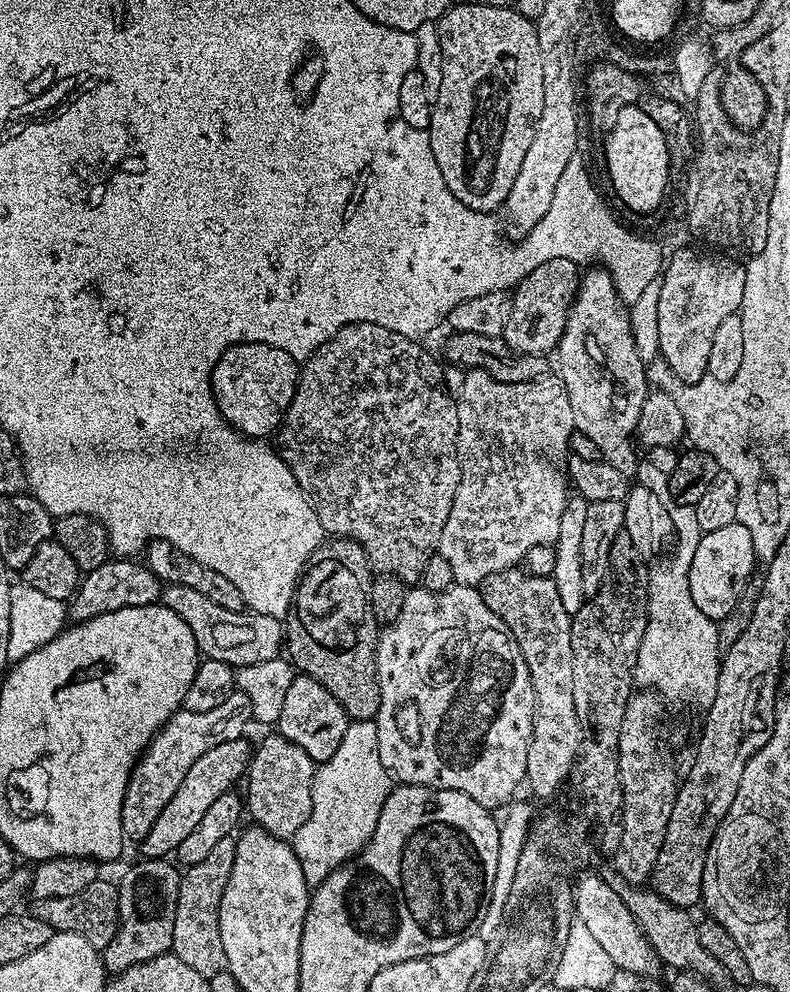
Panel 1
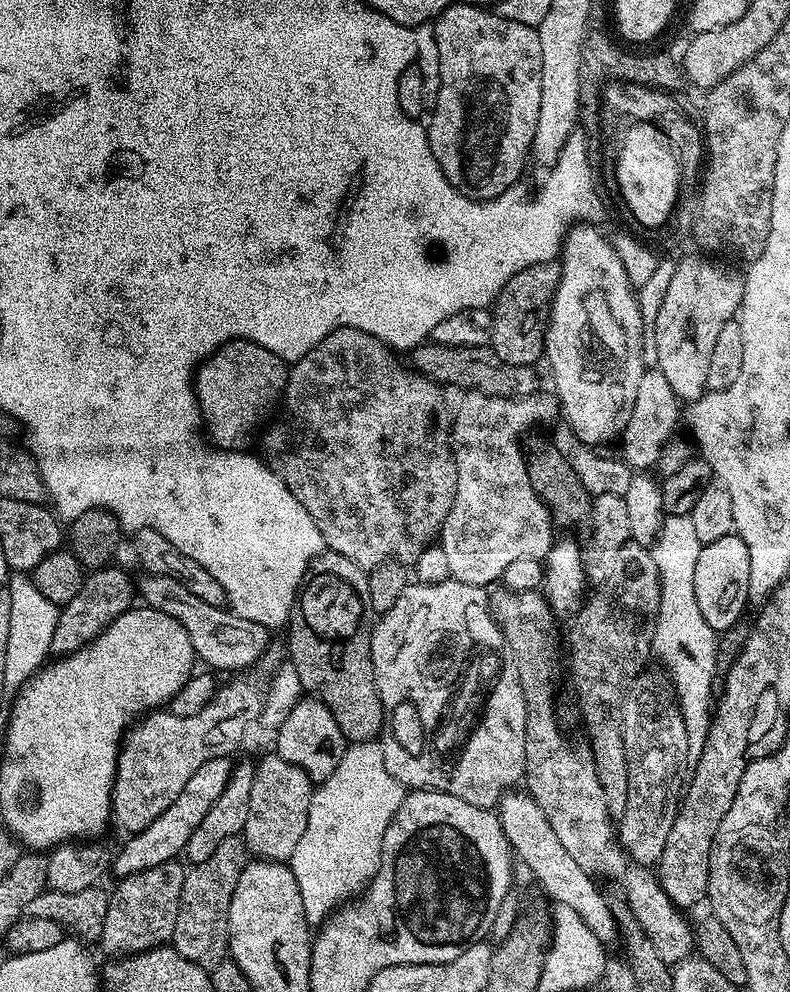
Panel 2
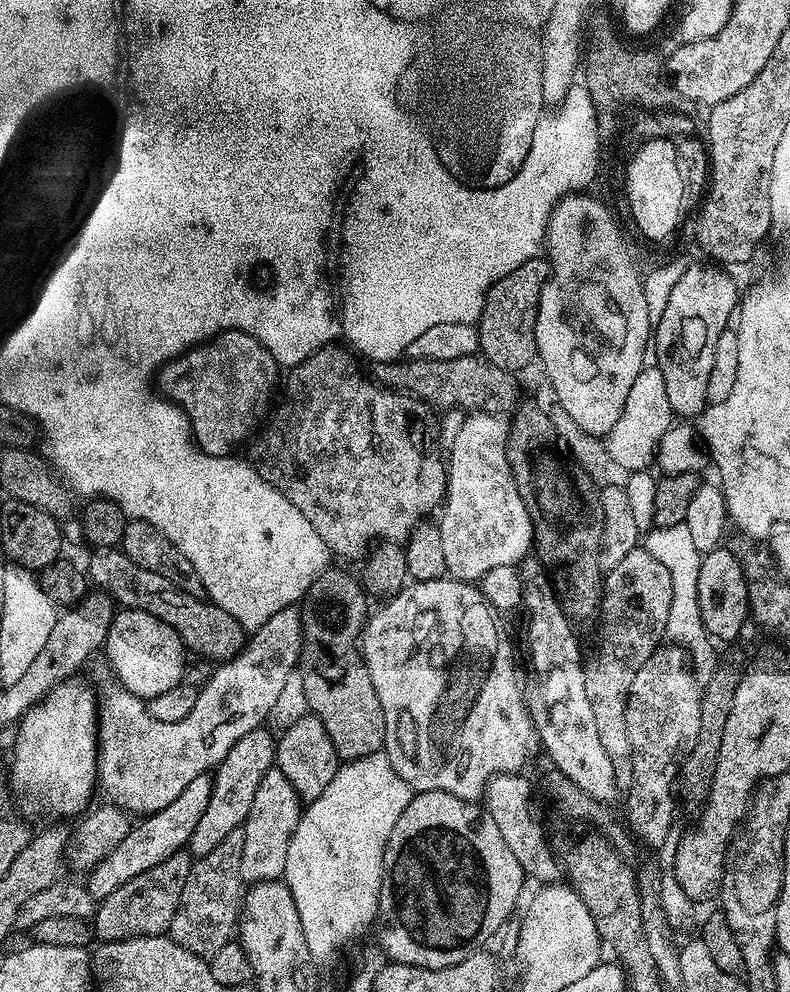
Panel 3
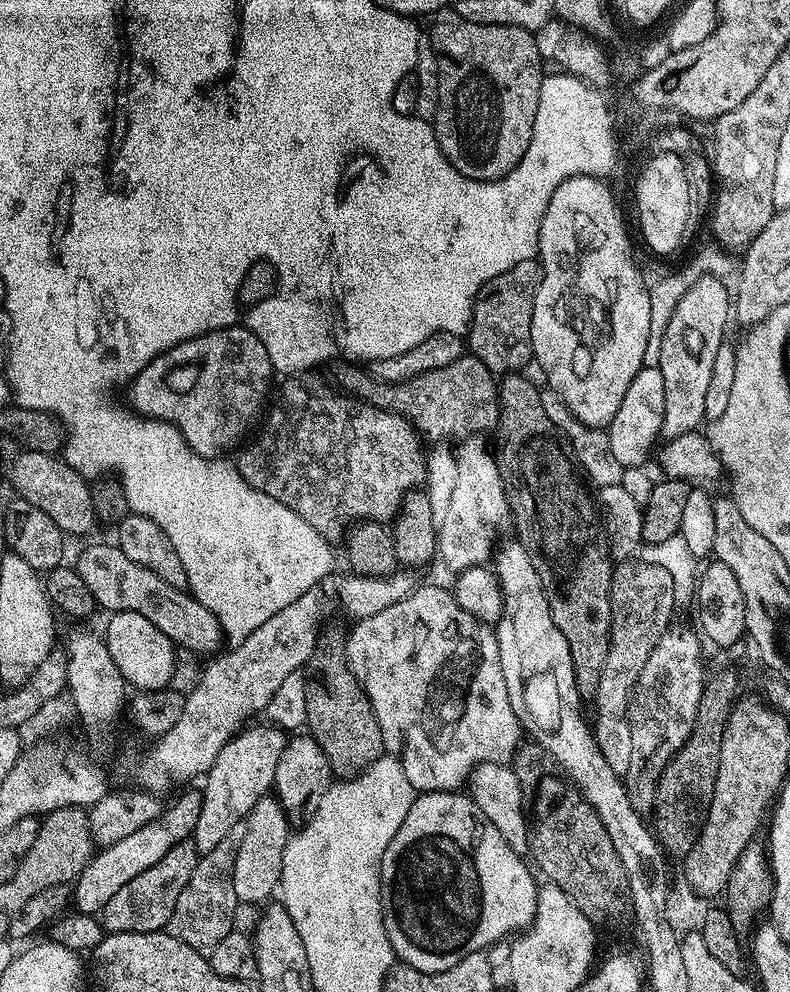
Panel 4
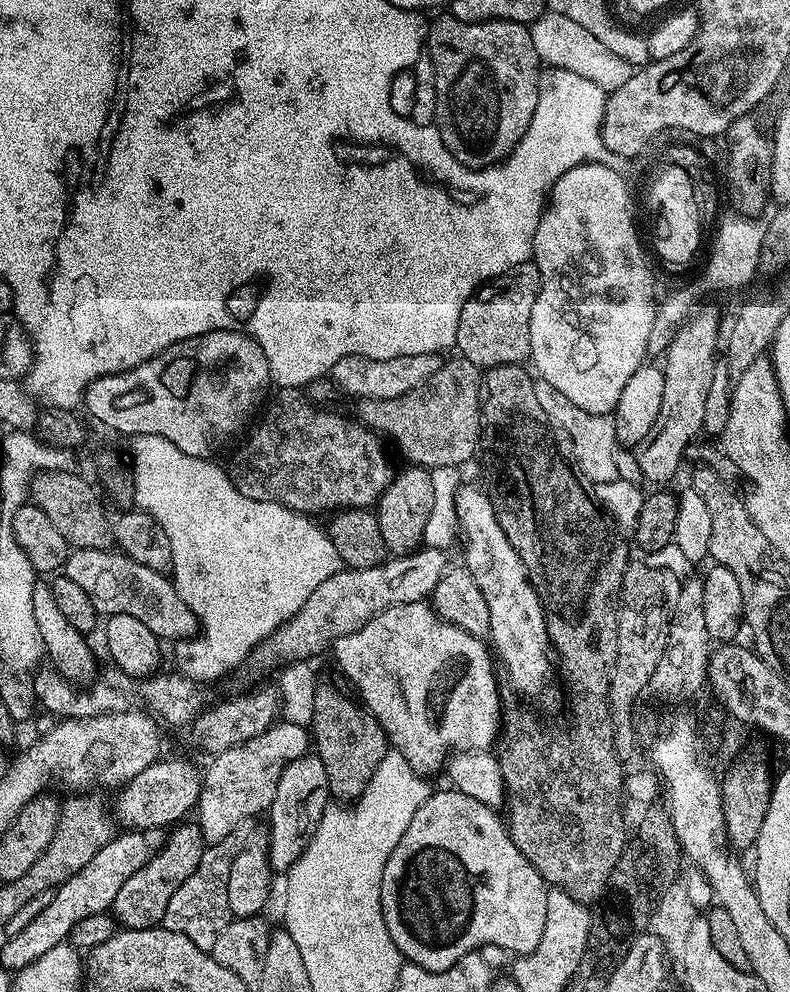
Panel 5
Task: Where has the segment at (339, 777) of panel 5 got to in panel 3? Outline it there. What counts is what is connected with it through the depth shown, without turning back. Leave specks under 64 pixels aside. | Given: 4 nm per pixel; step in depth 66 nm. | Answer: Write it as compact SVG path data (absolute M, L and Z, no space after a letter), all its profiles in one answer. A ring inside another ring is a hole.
M332 571L321 572L302 597L304 637L298 673L305 691L307 711L319 718L322 726L326 726L326 734L330 736L330 742L334 744L337 756L341 761L347 762L383 749L386 722L382 714L382 706L378 702L378 694L374 694L370 674L364 665L364 657L360 654L360 634L364 630L364 621L370 615L369 597L355 575L347 576L344 572Z

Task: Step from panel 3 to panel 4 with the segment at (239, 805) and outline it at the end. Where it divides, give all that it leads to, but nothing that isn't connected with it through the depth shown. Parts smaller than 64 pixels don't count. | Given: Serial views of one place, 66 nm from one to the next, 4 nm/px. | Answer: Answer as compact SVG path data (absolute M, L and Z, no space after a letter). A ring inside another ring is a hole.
M268 722L255 724L237 732L236 737L226 742L226 746L222 746L218 758L214 758L214 766L210 766L210 770L203 777L198 826L192 828L190 837L196 845L197 853L214 850L214 846L218 846L218 842L222 842L222 838L226 838L226 834L234 830L234 826L247 820L256 803L273 791L278 758L282 758L290 736L283 728Z

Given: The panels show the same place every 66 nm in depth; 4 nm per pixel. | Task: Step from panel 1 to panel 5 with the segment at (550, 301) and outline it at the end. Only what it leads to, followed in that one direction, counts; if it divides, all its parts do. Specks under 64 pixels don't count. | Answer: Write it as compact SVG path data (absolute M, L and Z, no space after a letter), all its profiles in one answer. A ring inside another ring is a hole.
M521 262L518 266L507 269L501 276L494 276L488 283L480 285L469 300L462 306L462 314L456 318L455 351L461 357L474 362L477 368L487 370L503 364L524 364L531 357L530 346L530 310L540 289L540 271L534 262Z

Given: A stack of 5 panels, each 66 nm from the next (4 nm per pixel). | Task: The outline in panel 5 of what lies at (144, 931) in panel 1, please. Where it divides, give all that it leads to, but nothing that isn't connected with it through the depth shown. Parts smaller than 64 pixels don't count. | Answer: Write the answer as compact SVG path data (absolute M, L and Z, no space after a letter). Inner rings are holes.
M188 823L175 825L167 833L154 858L150 858L150 862L146 862L146 866L142 866L138 874L130 874L126 882L120 884L118 898L112 900L110 912L116 917L121 929L157 927L164 919L164 911L170 898L174 898L174 890L178 890L178 886L182 886L182 882L186 882L186 878L194 874L206 845L199 823Z

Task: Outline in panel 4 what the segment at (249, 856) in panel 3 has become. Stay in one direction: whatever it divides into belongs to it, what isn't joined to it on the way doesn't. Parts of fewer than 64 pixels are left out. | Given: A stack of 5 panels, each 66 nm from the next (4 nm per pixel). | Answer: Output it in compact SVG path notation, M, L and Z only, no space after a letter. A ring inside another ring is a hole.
M269 794L256 803L254 810L250 810L243 825L242 842L234 858L234 894L241 905L263 905L273 899L274 893L280 887L282 854L290 835L288 816L276 796Z

